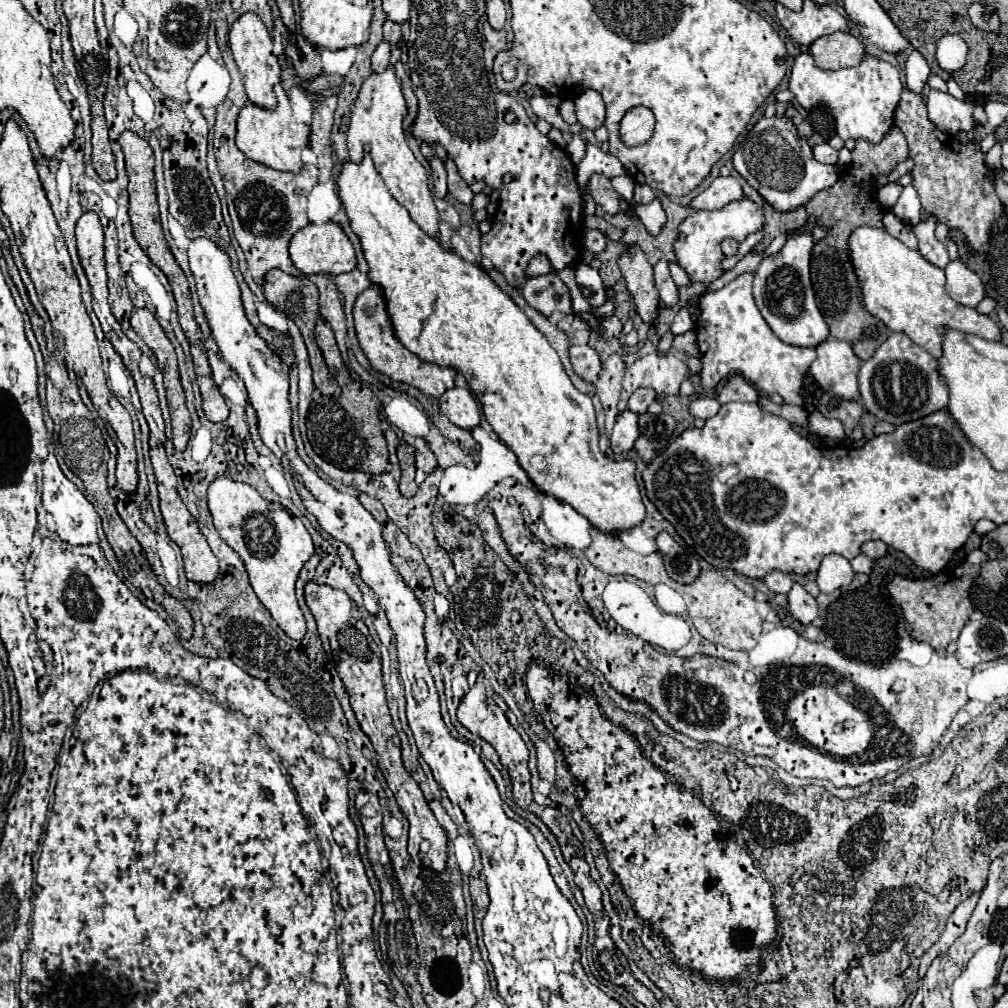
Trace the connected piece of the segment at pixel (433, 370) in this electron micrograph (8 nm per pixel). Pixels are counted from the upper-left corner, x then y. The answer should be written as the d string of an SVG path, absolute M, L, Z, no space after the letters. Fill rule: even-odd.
M372 284L370 288L366 288L356 304L354 304L354 324L356 324L356 334L358 334L358 340L360 340L360 346L364 350L364 354L368 356L370 364L390 376L392 380L396 382L404 382L404 384L410 384L418 390L422 390L426 396L432 396L432 398L440 398L446 390L454 388L454 378L456 378L456 370L454 368L444 368L444 366L438 366L438 364L432 364L432 362L424 362L420 360L416 354L412 354L394 334L394 326L390 322L390 316L388 312L384 310L386 308L386 298L382 294L382 288L378 284Z

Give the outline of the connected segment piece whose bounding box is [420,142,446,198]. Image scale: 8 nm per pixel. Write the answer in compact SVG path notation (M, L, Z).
M422 144L420 146L422 154L426 156L430 168L432 168L432 184L434 184L434 196L436 198L444 198L446 196L446 168L444 168L444 162L440 158L434 156L430 144Z

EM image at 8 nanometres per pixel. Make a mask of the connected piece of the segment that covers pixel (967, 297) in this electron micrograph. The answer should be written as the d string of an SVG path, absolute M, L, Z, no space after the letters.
M962 260L950 262L944 272L948 296L964 306L978 306L978 302L984 298L984 284L980 276L972 272Z

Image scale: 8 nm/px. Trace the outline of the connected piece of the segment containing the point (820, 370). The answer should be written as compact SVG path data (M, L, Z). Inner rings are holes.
M828 338L816 346L816 354L818 358L810 366L816 382L844 400L858 400L858 370L862 360L854 354L852 346L848 342Z

